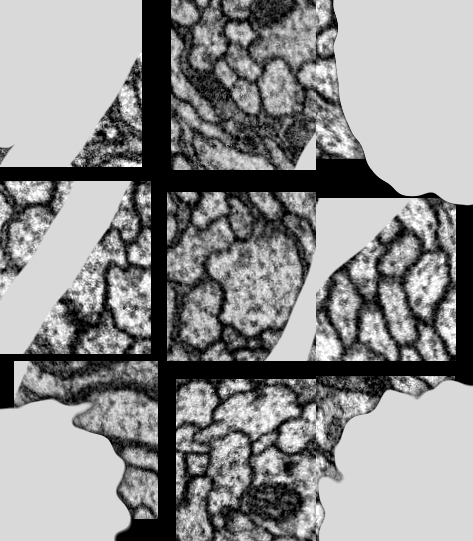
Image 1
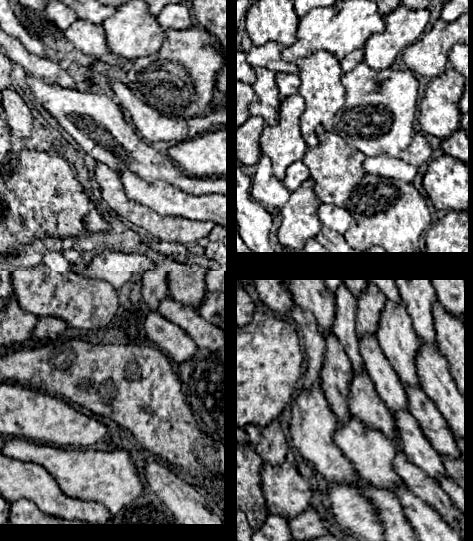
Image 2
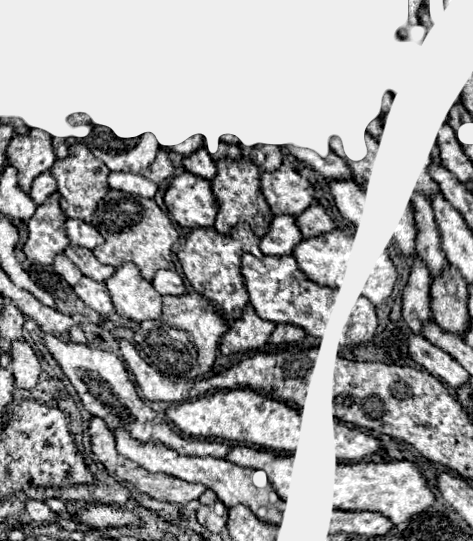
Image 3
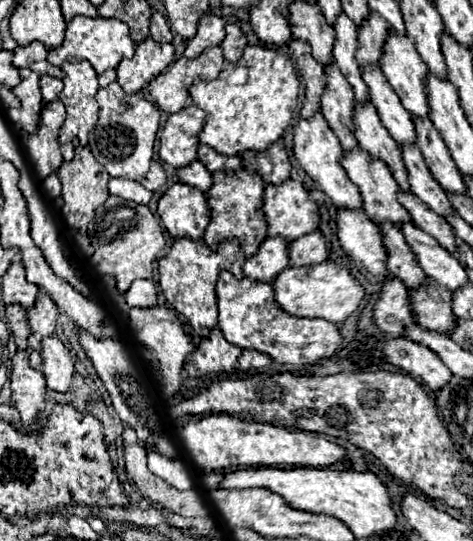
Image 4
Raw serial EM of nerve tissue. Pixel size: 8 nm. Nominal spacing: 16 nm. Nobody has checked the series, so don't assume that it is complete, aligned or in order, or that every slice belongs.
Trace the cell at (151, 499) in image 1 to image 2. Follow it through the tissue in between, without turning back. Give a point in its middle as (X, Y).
(15, 480)

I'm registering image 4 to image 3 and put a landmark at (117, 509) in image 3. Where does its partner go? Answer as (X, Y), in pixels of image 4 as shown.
(149, 532)

